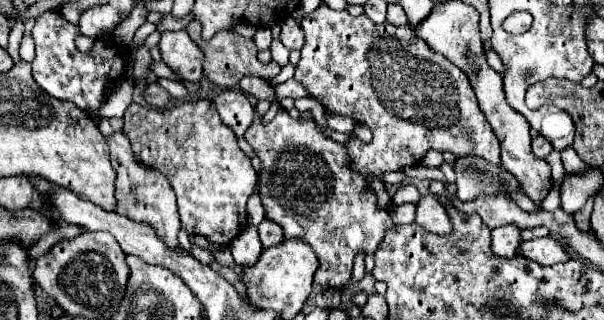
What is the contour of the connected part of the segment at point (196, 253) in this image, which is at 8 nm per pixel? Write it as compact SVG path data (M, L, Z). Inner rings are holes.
M189 235L192 255L203 264L210 265L215 260L214 255L208 249L197 247L197 245L192 245L193 237L195 237L195 235Z

